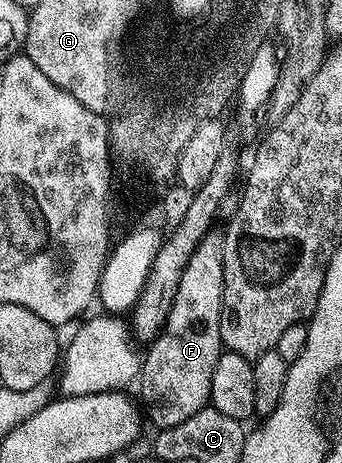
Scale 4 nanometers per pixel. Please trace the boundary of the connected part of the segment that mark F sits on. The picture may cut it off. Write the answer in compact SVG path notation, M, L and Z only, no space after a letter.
M220 228L210 229L209 234L195 247L195 255L187 259L187 267L183 267L183 279L179 279L179 291L175 291L175 299L171 311L165 320L160 334L143 353L140 362L139 384L141 397L145 400L144 412L157 424L158 430L175 427L183 423L183 419L191 419L195 411L206 408L210 404L211 375L215 375L215 363L221 358L221 300L223 299L223 243L224 232Z

